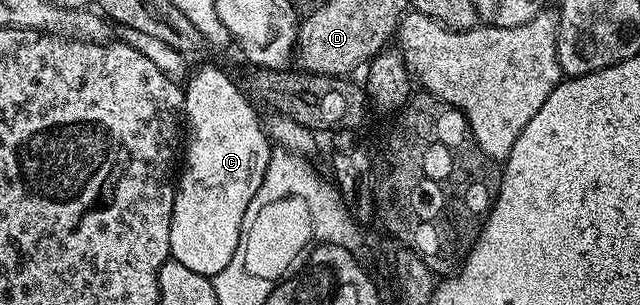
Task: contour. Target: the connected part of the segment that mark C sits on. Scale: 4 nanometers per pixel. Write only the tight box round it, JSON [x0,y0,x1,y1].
[169,64,271,278]

